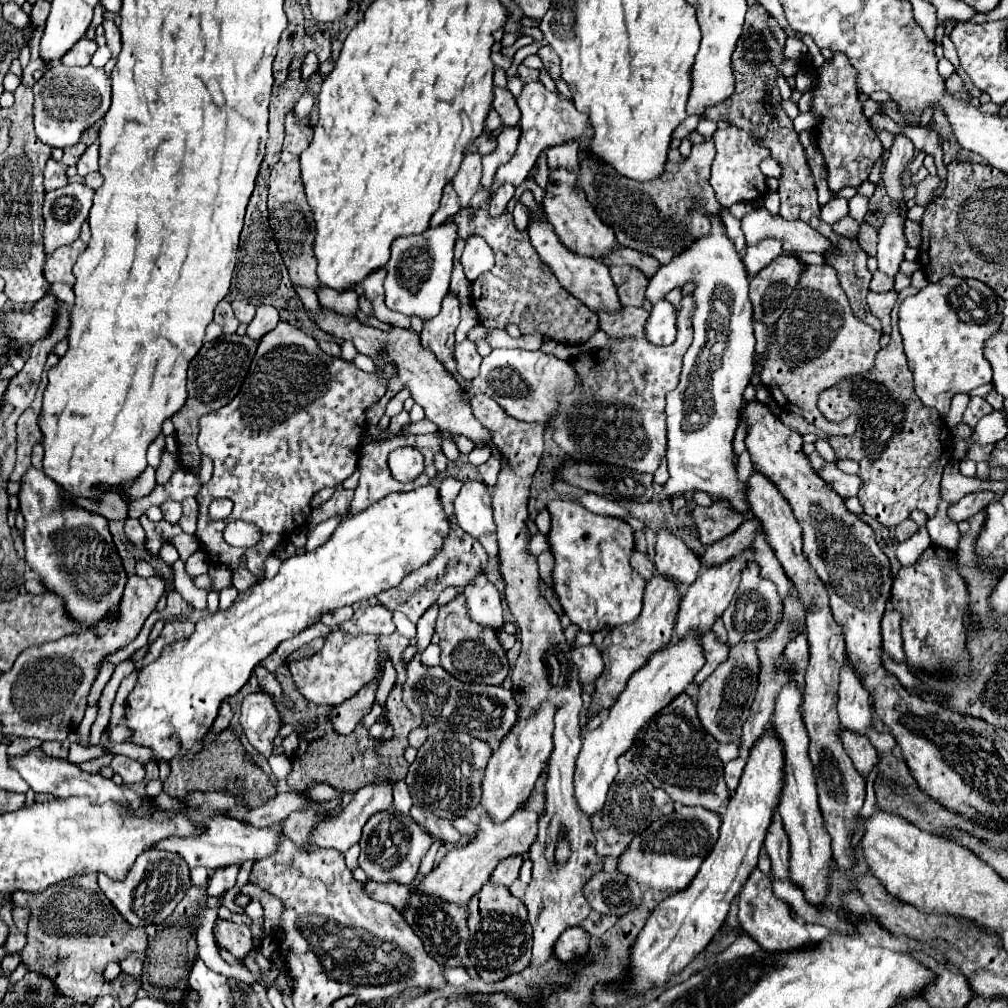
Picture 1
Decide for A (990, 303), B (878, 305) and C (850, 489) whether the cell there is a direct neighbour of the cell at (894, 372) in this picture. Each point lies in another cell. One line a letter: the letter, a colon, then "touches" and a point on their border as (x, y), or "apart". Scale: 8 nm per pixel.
A: touches (908, 363)
B: touches (890, 313)
C: touches (860, 484)

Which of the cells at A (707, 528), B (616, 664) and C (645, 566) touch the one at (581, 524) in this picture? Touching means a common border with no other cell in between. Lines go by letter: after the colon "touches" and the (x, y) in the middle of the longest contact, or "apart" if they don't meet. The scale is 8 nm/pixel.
A: apart
B: touches (637, 616)
C: touches (633, 568)

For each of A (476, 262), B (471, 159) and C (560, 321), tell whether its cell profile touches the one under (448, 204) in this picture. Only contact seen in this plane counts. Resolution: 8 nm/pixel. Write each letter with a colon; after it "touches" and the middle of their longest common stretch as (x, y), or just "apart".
A: apart
B: touches (456, 194)
C: touches (453, 215)

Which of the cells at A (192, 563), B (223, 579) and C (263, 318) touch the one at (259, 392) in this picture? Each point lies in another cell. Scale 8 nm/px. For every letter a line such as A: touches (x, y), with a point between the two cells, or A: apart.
A: touches (205, 553)
B: touches (221, 564)
C: touches (268, 331)

